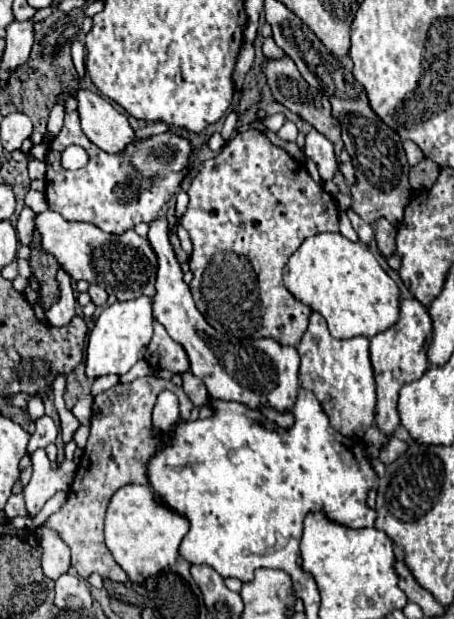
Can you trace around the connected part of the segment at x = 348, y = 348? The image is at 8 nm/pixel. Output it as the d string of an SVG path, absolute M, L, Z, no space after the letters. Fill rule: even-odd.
M311 312L309 328L297 344L297 352L301 356L301 386L315 392L333 428L343 436L363 438L367 428L375 424L377 406L375 374L369 358L369 338L355 336L349 340L335 340L329 334L325 318L319 312Z

